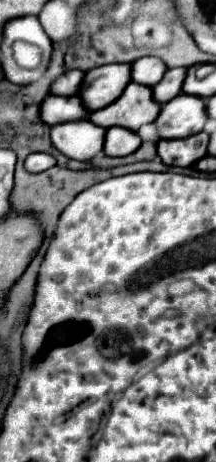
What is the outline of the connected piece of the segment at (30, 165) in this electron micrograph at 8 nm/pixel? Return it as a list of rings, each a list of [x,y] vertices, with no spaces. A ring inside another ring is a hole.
[[[31,153],[27,159],[25,159],[25,169],[29,173],[41,173],[41,171],[47,171],[55,165],[55,157],[49,155],[49,153]]]

